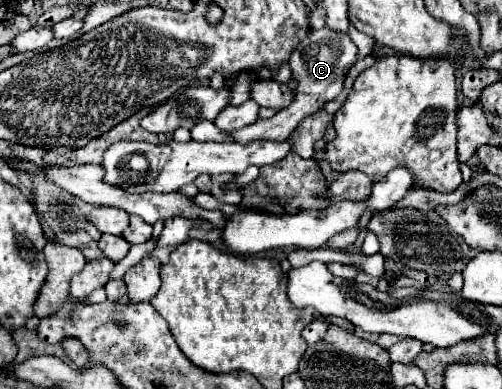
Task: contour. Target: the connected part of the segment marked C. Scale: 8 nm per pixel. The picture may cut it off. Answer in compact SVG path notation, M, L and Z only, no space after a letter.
M323 27L319 31L311 31L297 47L299 49L295 49L291 59L289 59L293 79L297 81L297 95L295 95L293 105L279 111L271 119L259 119L255 123L247 125L247 127L229 131L229 135L231 135L231 139L235 143L247 145L247 143L251 143L255 139L257 141L277 141L277 143L281 143L281 141L285 141L289 137L289 133L305 117L311 117L317 111L321 111L327 101L333 101L343 91L345 75L353 67L353 63L357 61L357 45L351 41L351 37L347 33L337 33L337 31L329 29L329 27Z

